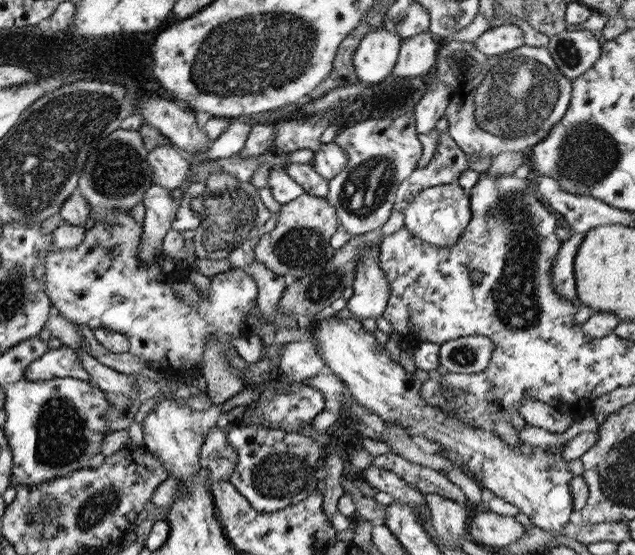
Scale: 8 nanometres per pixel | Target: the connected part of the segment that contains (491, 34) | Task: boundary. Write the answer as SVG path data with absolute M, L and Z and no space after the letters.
M507 23L480 33L473 46L487 57L501 56L522 46L523 41L520 28Z

